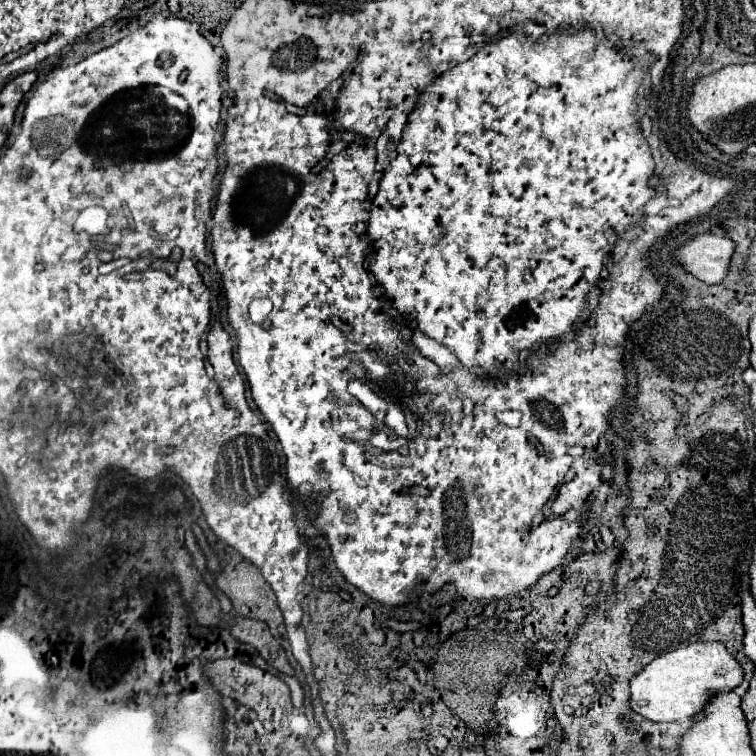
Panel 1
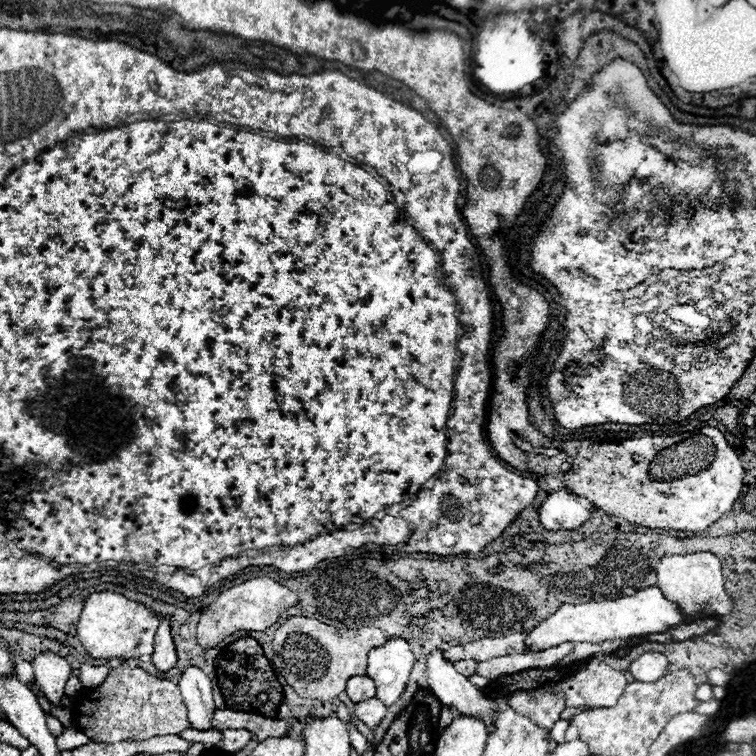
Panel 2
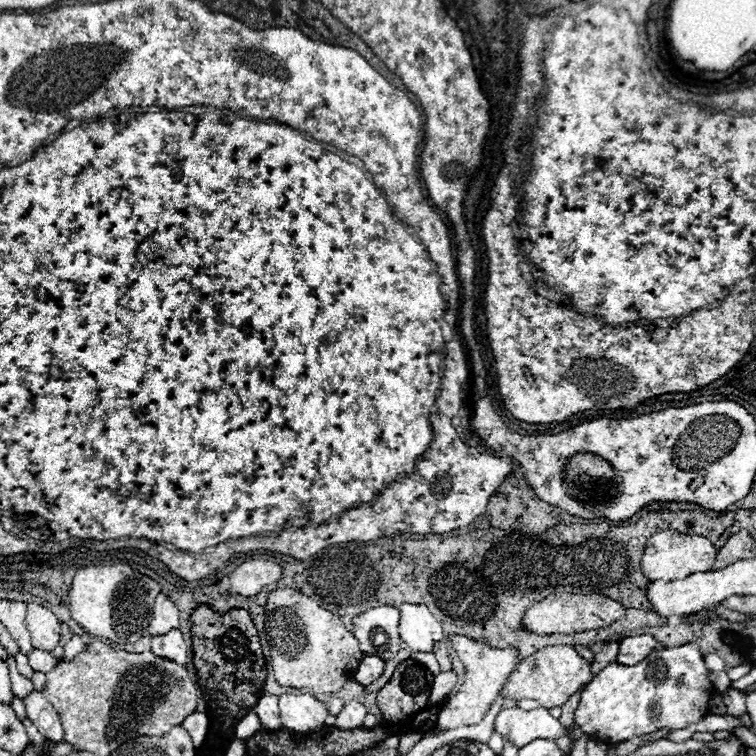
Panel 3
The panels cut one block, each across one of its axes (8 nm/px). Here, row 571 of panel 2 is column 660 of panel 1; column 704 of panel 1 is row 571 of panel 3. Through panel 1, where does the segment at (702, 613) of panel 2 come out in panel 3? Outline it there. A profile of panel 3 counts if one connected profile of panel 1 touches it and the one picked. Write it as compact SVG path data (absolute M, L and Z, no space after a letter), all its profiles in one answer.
M664 530L664 532L656 532L648 538L640 568L648 580L674 582L674 580L688 578L694 572L712 570L714 560L716 560L716 550L708 538L698 536L698 534L682 534L678 530Z

